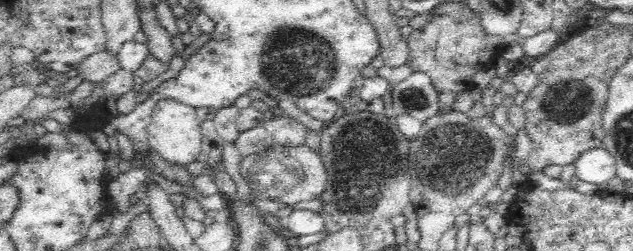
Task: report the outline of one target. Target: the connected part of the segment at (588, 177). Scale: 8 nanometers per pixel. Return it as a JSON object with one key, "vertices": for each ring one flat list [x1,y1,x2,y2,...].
{"vertices":[[606,148,585,151,573,164,582,182,604,186,617,175,615,157]]}

